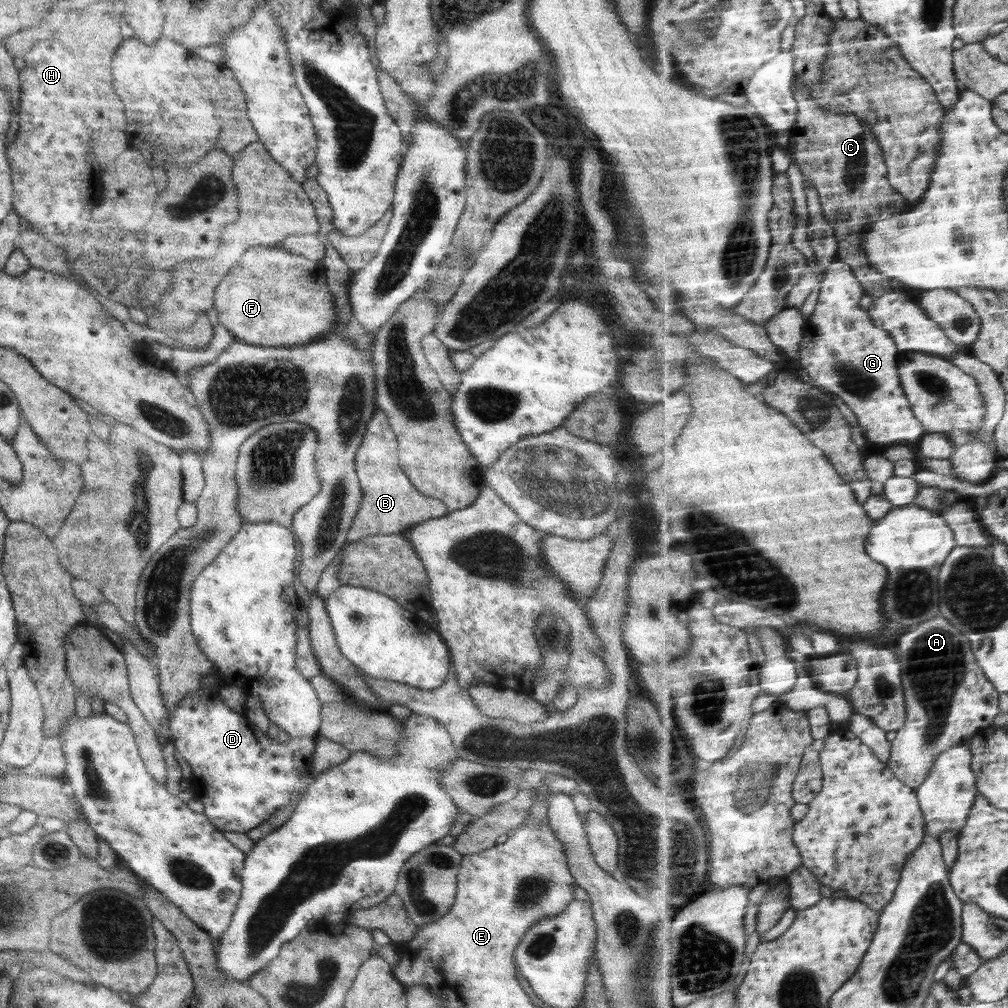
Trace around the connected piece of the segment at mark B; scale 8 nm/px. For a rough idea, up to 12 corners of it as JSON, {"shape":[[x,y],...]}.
{"shape":[[376,409],[355,456],[348,543],[449,514],[406,476]]}

